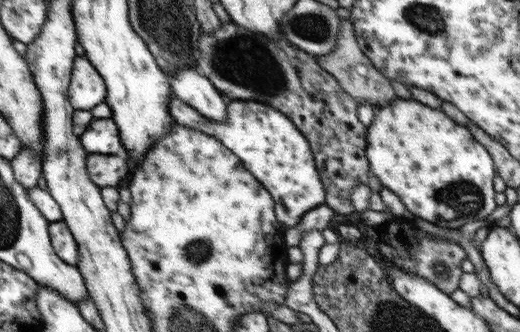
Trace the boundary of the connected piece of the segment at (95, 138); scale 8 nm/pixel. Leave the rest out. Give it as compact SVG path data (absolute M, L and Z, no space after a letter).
M94 116L79 139L89 154L114 154L124 159L129 156L122 144L118 127L111 118Z

